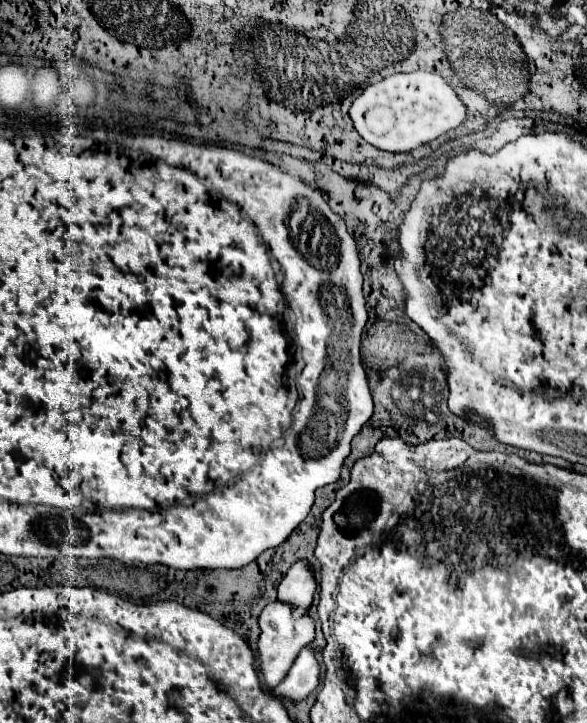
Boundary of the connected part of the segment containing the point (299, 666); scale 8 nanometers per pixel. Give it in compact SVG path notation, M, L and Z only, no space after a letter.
M305 647L297 655L297 659L295 659L293 667L289 669L289 673L285 675L285 679L273 689L273 693L277 697L287 697L293 701L305 699L311 691L317 689L319 675L321 675L321 667L319 667L317 657L311 647Z

